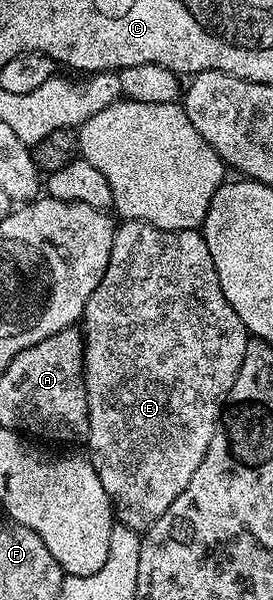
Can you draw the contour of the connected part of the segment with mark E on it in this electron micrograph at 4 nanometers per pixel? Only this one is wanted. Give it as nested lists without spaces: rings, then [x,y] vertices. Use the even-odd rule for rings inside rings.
[[[138,219],[124,220],[114,230],[107,273],[103,273],[103,281],[95,285],[95,293],[91,293],[87,301],[84,323],[85,388],[89,409],[87,455],[95,473],[99,473],[99,481],[103,481],[103,489],[107,489],[107,497],[113,502],[120,526],[144,533],[151,525],[155,525],[155,521],[159,521],[159,517],[163,517],[163,513],[167,513],[167,509],[171,509],[171,501],[175,501],[175,497],[179,497],[179,493],[187,489],[191,477],[195,477],[195,469],[199,469],[199,461],[207,457],[207,447],[211,445],[211,437],[215,437],[217,425],[221,421],[221,408],[225,406],[225,399],[231,393],[231,385],[235,385],[235,377],[239,377],[239,367],[243,365],[243,357],[247,353],[251,336],[245,330],[239,313],[235,313],[227,297],[223,297],[223,285],[219,285],[219,273],[215,273],[215,261],[211,261],[211,249],[207,249],[204,234],[200,230],[159,229]]]

